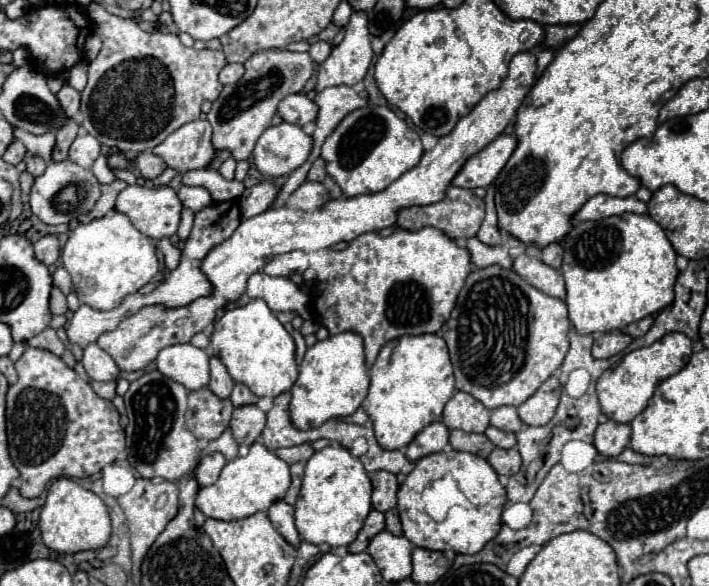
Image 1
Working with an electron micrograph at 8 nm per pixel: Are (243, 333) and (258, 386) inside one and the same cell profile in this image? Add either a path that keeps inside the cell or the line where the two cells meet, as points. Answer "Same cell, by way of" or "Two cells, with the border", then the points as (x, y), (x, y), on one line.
Same cell, by way of (257, 358)

